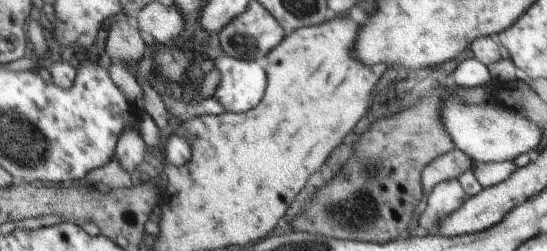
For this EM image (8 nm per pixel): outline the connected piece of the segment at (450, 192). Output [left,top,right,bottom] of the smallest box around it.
[419,179,462,234]

